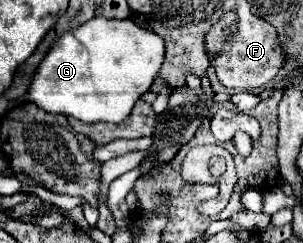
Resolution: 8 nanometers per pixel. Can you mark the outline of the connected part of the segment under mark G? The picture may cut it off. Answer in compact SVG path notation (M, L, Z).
M95 16L83 26L63 34L55 40L43 62L39 64L35 78L29 86L29 100L45 108L53 114L73 116L81 122L123 122L129 118L135 102L151 88L155 76L159 74L165 62L165 40L151 32L149 28L141 28L133 18L125 20L105 20L103 16Z

